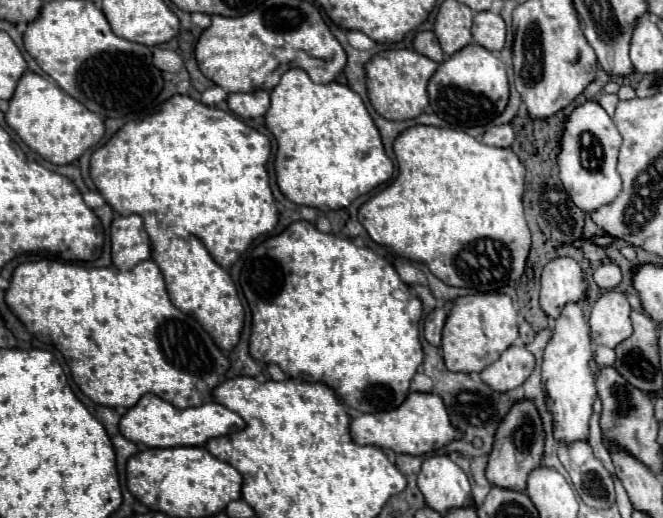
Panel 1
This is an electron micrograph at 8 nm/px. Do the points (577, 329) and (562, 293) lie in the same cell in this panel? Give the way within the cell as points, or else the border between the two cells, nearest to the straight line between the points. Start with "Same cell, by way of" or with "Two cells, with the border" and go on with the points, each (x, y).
Two cells, with the border (556, 320), (558, 319), (559, 314), (562, 312), (562, 309), (564, 309), (564, 307), (568, 303), (580, 303)

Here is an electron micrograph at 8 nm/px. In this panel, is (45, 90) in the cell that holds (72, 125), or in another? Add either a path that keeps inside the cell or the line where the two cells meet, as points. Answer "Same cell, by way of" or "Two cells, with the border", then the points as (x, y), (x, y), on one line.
Same cell, by way of (55, 108)

